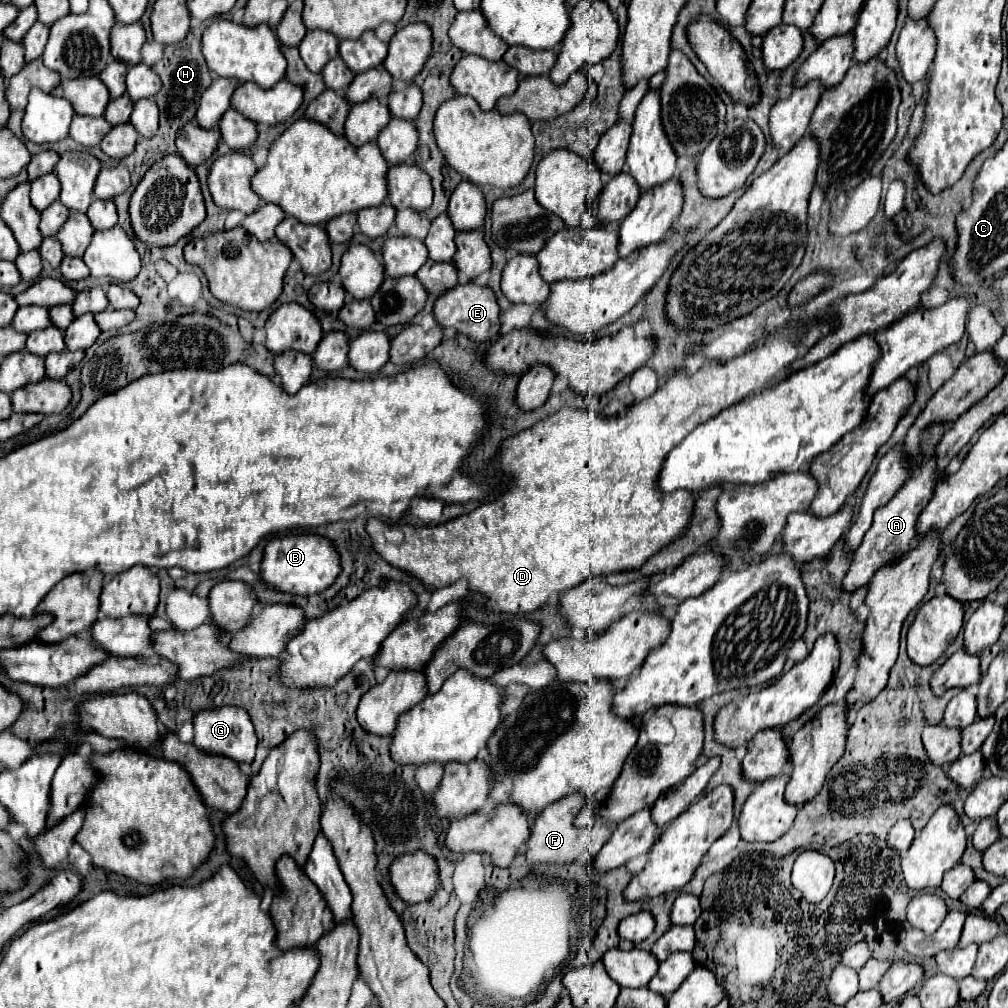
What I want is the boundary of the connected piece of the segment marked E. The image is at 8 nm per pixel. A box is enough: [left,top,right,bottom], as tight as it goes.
[435,281,499,343]

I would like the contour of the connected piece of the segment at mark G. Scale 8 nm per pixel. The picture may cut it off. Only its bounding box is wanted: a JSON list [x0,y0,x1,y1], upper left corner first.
[193,705,257,763]

